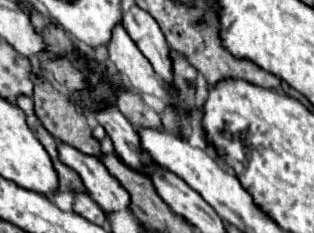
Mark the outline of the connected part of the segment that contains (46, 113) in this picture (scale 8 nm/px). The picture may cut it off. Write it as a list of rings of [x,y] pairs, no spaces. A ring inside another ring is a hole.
[[[36,78],[34,110],[38,120],[54,138],[86,154],[100,156],[100,142],[92,138],[92,128],[88,126],[84,114],[72,110],[72,102],[68,102],[60,90],[52,90],[48,82],[40,82],[40,78]]]

